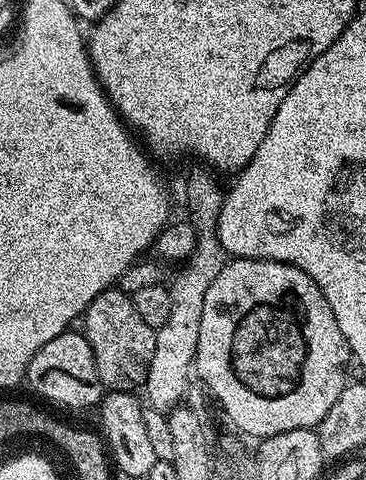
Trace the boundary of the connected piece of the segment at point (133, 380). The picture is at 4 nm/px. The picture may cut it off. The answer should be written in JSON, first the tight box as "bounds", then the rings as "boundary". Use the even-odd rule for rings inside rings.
{"bounds":[81,288,155,392],"boundary":[[[116,288],[101,292],[101,296],[89,304],[81,325],[81,333],[87,338],[93,360],[97,364],[97,376],[108,391],[131,392],[136,389],[134,386],[142,387],[146,383],[149,364],[153,360],[155,330],[149,328],[137,308],[133,308],[129,294]]]}

